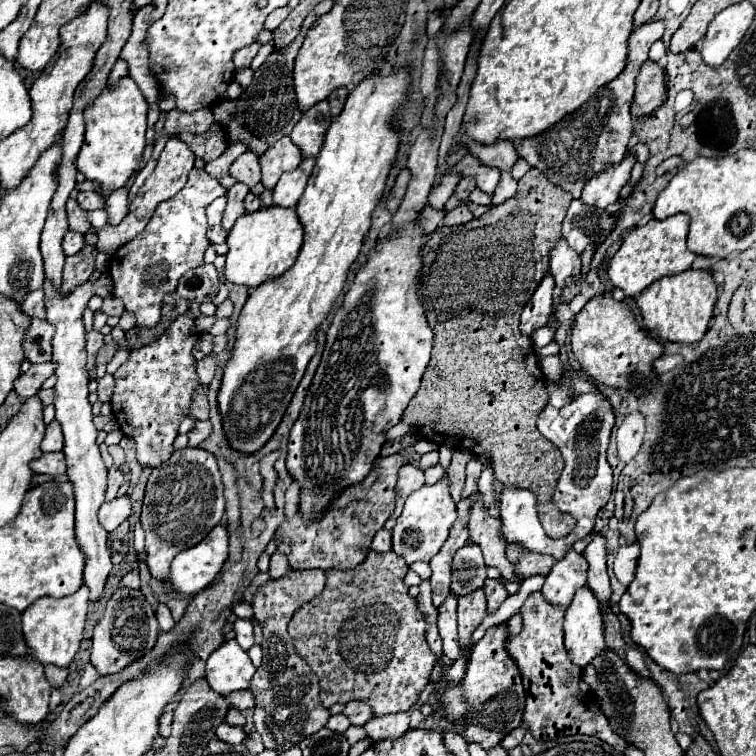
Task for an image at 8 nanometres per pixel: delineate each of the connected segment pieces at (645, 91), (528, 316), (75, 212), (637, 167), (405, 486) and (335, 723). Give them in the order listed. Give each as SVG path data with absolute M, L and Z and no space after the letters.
M646 61L636 77L636 93L632 101L632 115L646 117L652 115L662 103L666 101L666 75L664 69L654 63Z
M546 273L538 289L534 291L532 299L528 301L526 309L522 311L520 331L524 335L530 335L534 329L544 327L548 323L548 313L552 309L552 289L554 289L554 279L550 273Z
M68 199L66 213L68 213L68 223L72 231L78 231L84 235L90 229L90 223L86 221L86 211L76 205L76 199Z
M634 163L634 167L632 167L632 175L630 175L630 179L628 179L628 183L622 187L622 193L620 193L620 199L626 199L634 189L636 189L636 185L638 185L638 181L640 181L640 177L642 177L642 171L644 171L644 165L642 163Z
M404 465L400 469L400 477L398 477L398 485L396 485L396 509L394 509L394 513L390 515L390 519L384 525L388 531L392 531L396 519L400 517L406 497L412 491L420 489L420 485L424 485L424 471L420 467L416 467L416 465Z
M340 713L340 715L332 715L330 721L326 723L326 727L332 729L332 731L336 731L336 733L344 733L350 725L352 725L352 723L348 721L348 717L346 717L344 713Z

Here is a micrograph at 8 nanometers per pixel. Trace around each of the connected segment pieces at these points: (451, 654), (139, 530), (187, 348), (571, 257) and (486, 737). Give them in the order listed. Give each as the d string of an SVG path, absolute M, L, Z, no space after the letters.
M450 595L448 601L444 601L444 605L438 609L438 631L444 643L444 657L450 661L460 657L456 627L456 597Z
M140 521L136 523L134 528L134 548L135 552L141 557L141 560L146 561L145 531Z
M182 315L166 329L166 333L160 339L132 351L128 361L114 373L116 385L114 385L114 393L112 393L112 401L110 401L112 403L112 413L114 413L120 429L124 431L124 435L136 441L138 461L144 467L162 465L164 461L170 459L170 455L174 451L172 443L178 435L178 425L186 417L186 411L188 411L190 401L192 401L192 393L198 387L196 361L192 357L192 347L198 339L200 339L200 332L195 326L194 319Z
M564 237L550 253L550 273L554 275L558 287L564 287L568 277L576 277L576 273L580 273L580 255L568 247Z
M506 627L488 629L484 639L480 639L472 647L472 655L462 683L456 687L448 687L442 697L442 709L446 711L446 717L460 725L462 735L468 743L478 743L486 751L498 745L512 729L522 723L522 711L526 701L520 671L506 651L506 637Z

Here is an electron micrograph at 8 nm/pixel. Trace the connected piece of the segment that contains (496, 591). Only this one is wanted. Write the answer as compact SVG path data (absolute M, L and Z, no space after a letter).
M488 579L484 585L484 593L486 593L486 601L488 601L488 613L496 613L496 609L508 597L504 585L498 579Z

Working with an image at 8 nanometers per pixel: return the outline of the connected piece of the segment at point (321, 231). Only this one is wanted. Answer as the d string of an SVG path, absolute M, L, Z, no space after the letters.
M394 69L388 77L380 73L366 77L348 95L342 113L334 119L334 123L326 133L322 151L316 161L318 169L316 169L316 179L312 183L314 187L306 189L296 205L298 219L304 227L304 243L300 255L296 263L280 279L256 287L248 297L246 305L242 307L242 313L236 321L236 341L232 347L232 355L224 367L220 389L218 389L218 411L222 417L228 445L242 455L258 453L274 435L306 371L308 361L316 353L316 331L320 323L326 319L326 315L330 313L330 307L334 305L336 297L344 287L346 273L360 253L364 235L370 229L372 211L382 197L388 173L394 165L398 151L398 133L392 129L390 123L392 123L392 113L400 107L406 95L406 89L408 89L408 71Z

